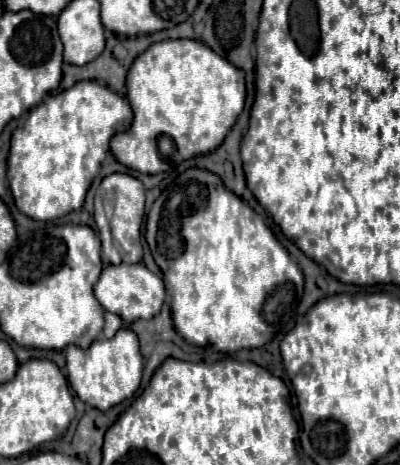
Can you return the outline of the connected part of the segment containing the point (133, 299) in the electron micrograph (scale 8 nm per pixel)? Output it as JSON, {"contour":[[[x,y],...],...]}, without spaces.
{"contour":[[[120,264],[120,266],[106,266],[102,270],[100,280],[94,286],[94,294],[98,298],[98,302],[102,304],[102,308],[106,312],[118,314],[124,324],[132,324],[136,320],[150,320],[154,318],[166,298],[166,290],[164,290],[164,282],[158,274],[150,272],[144,264]]]}

